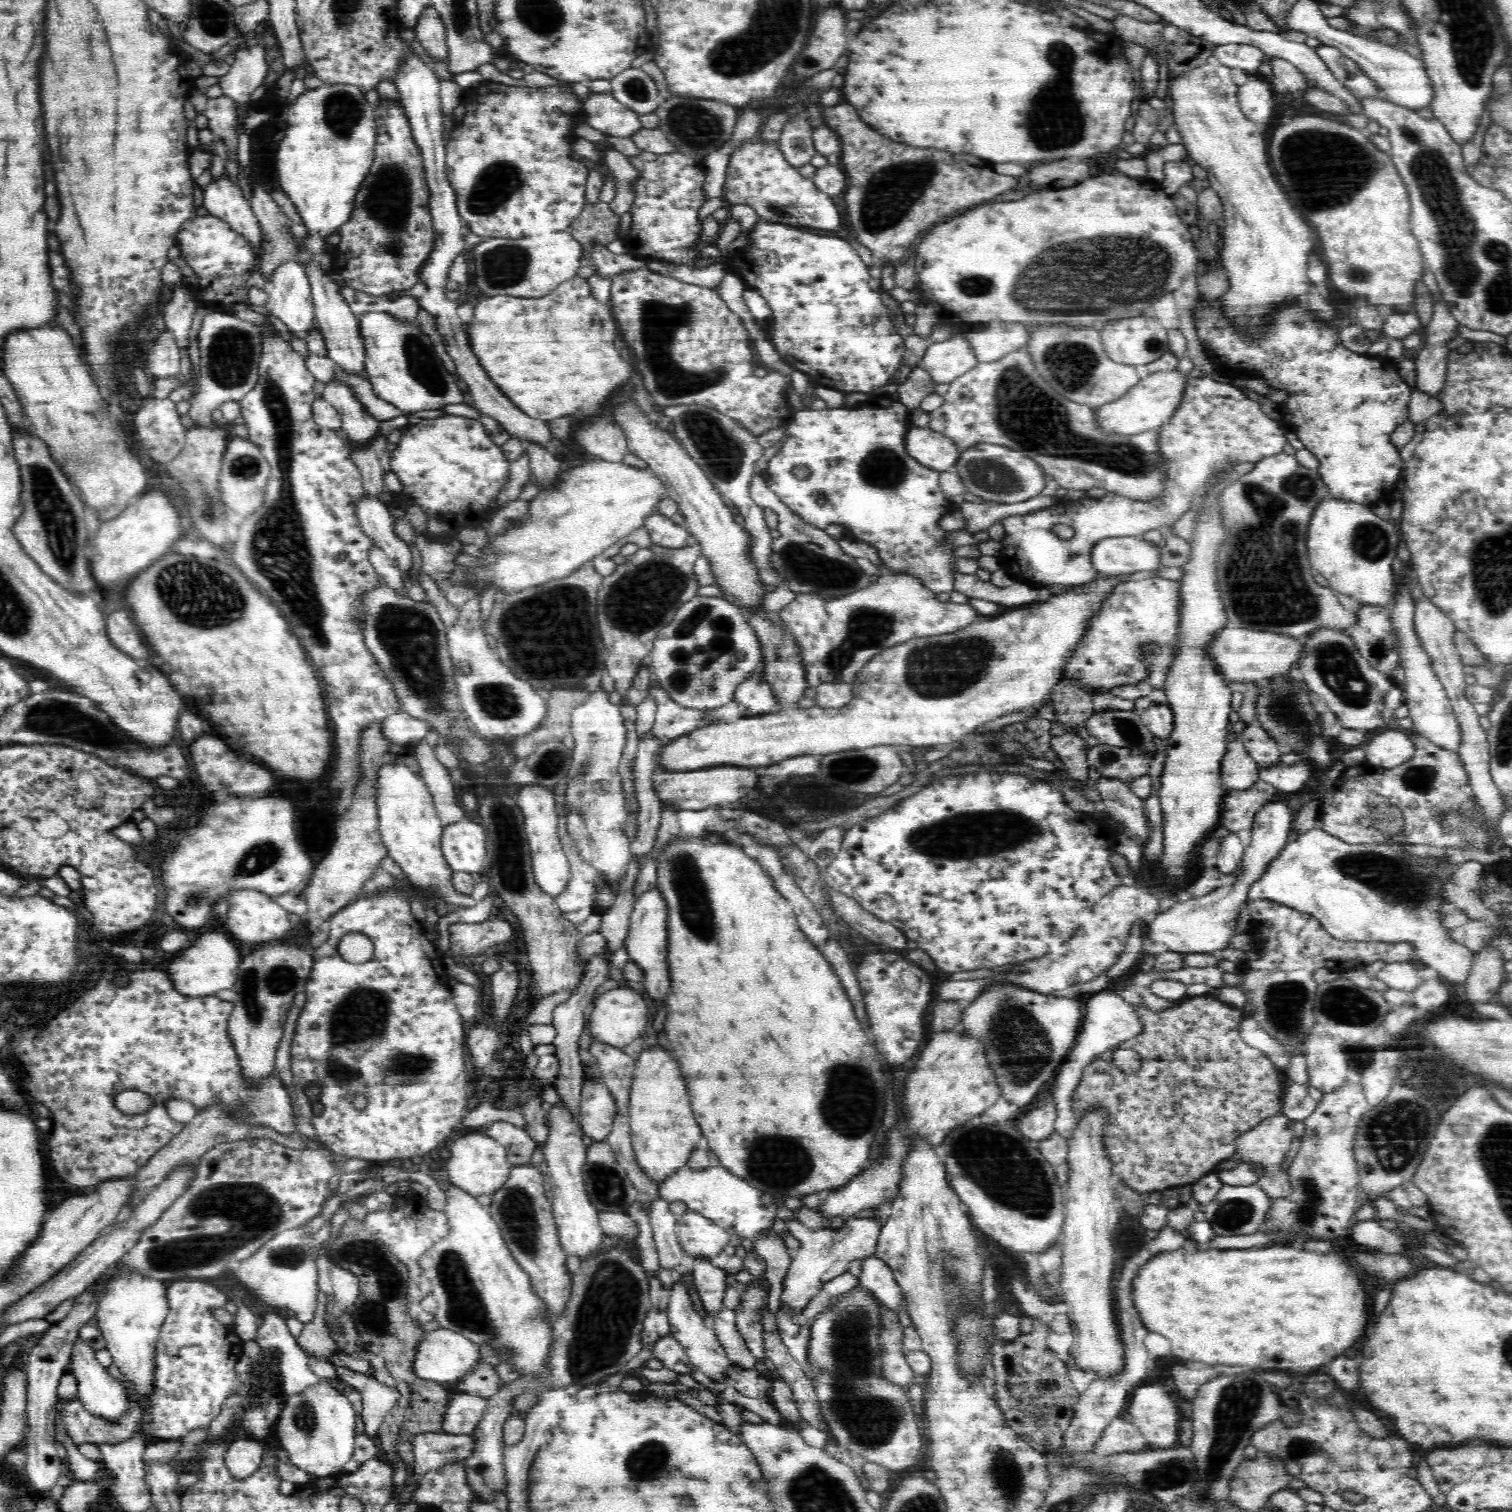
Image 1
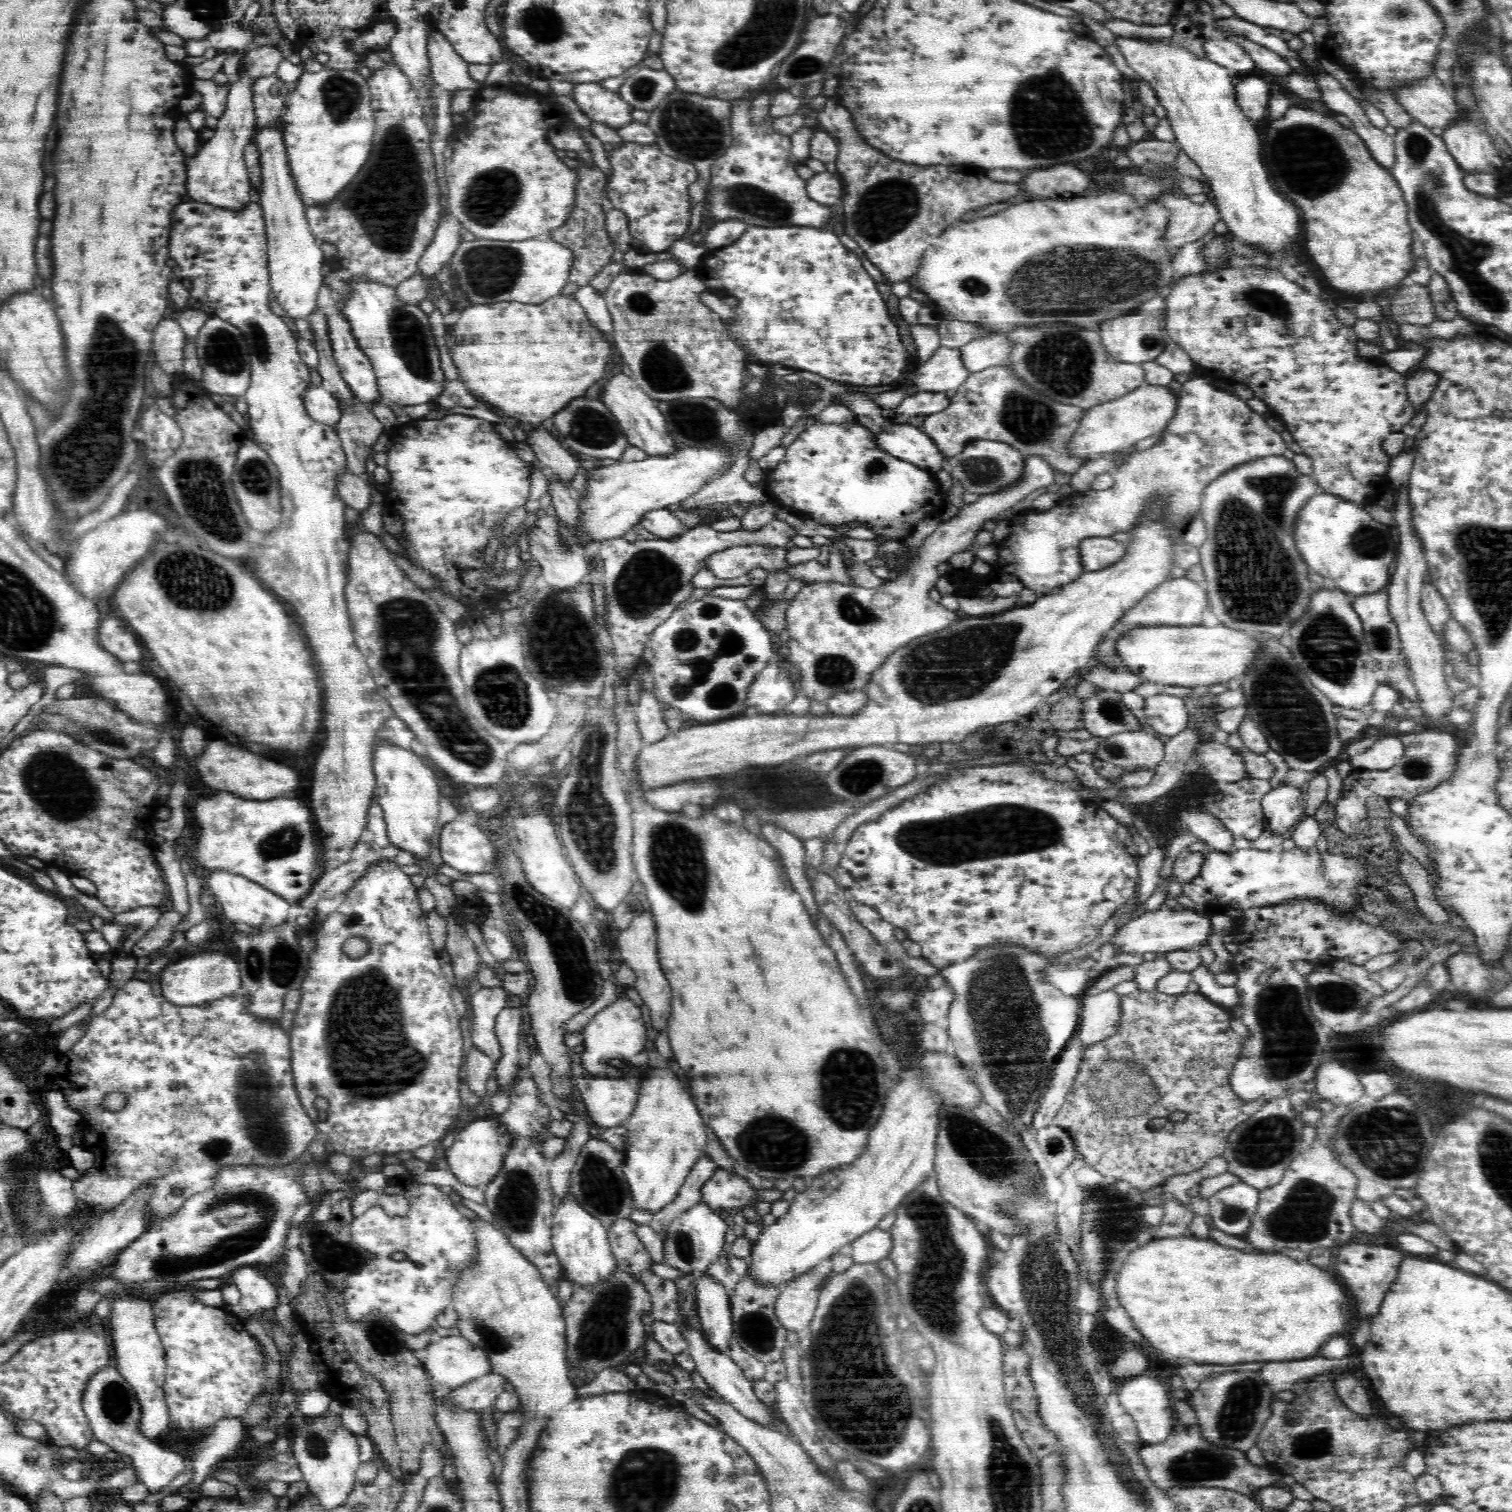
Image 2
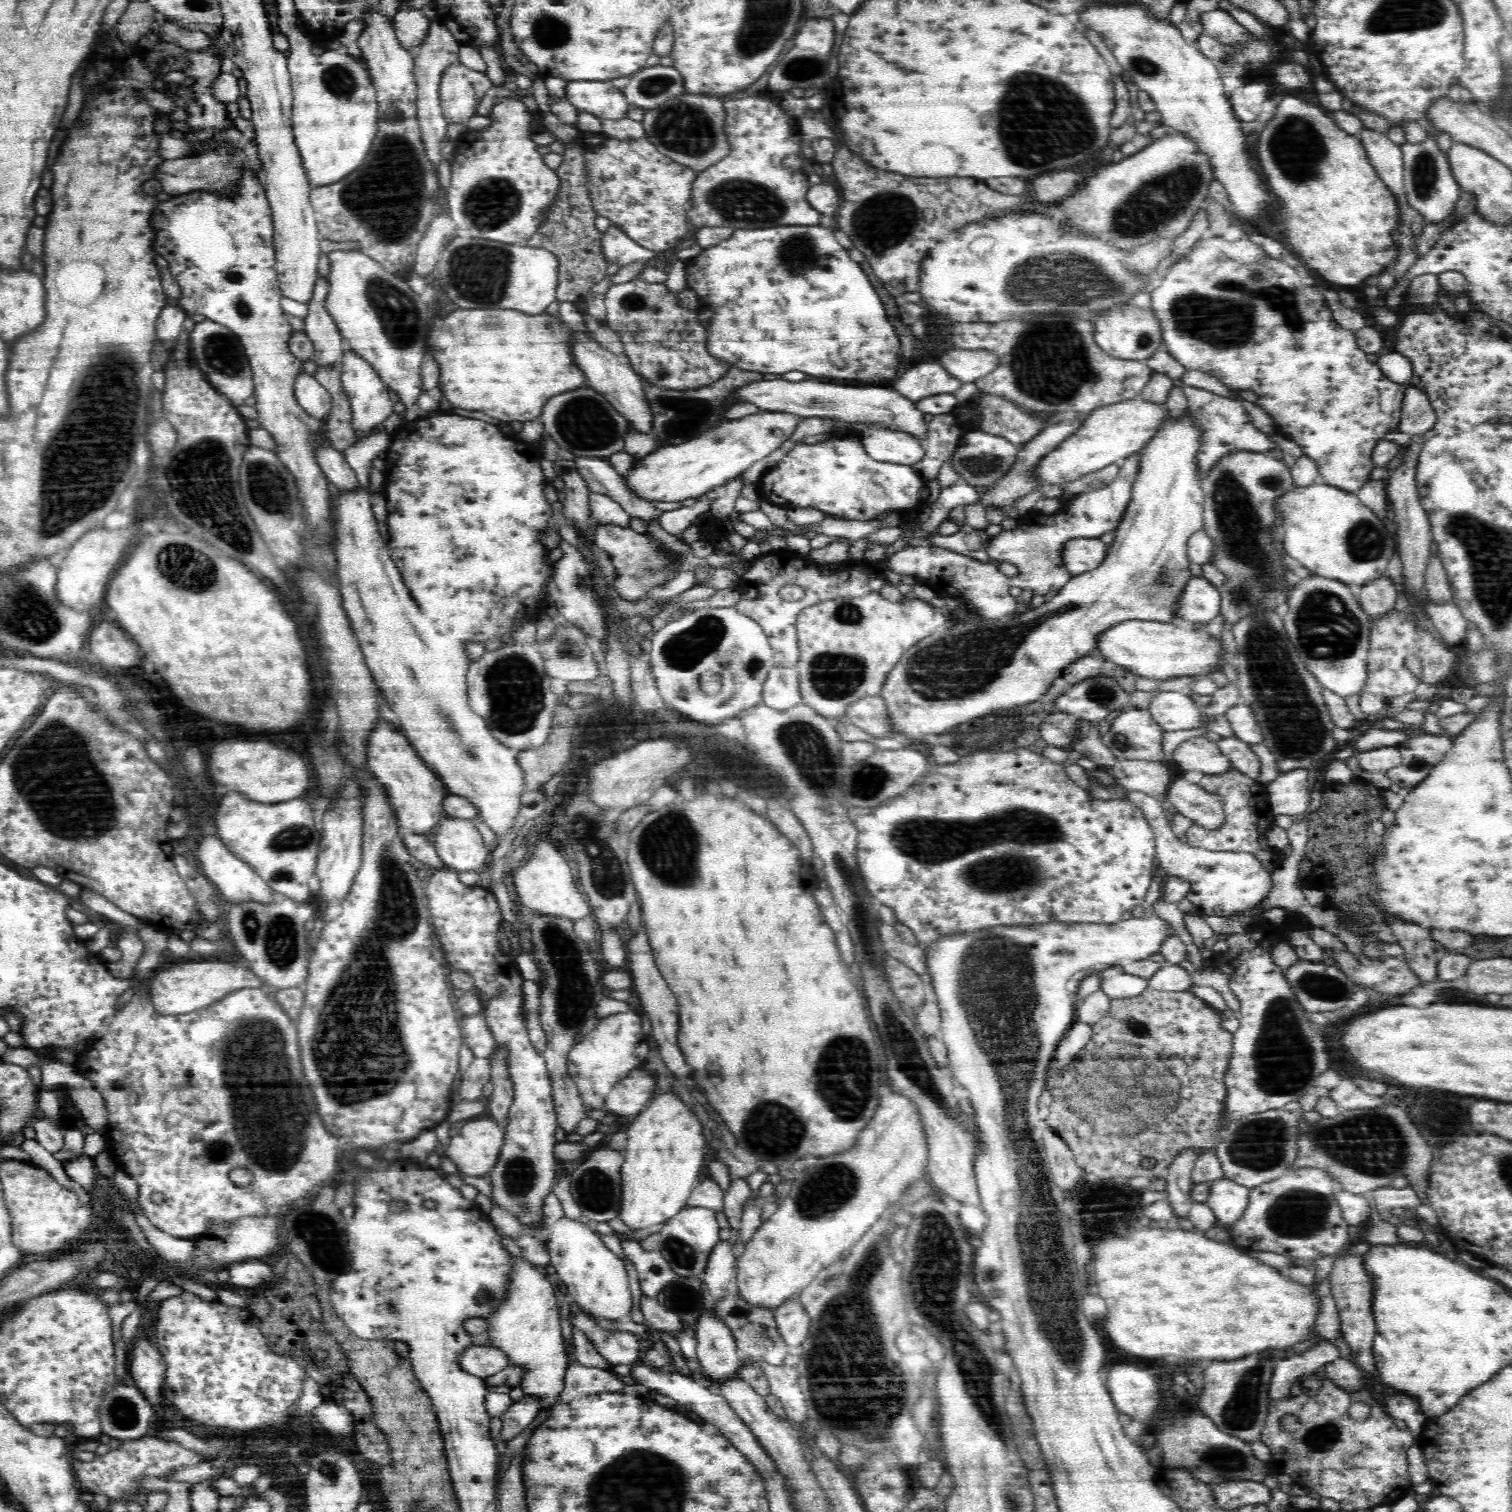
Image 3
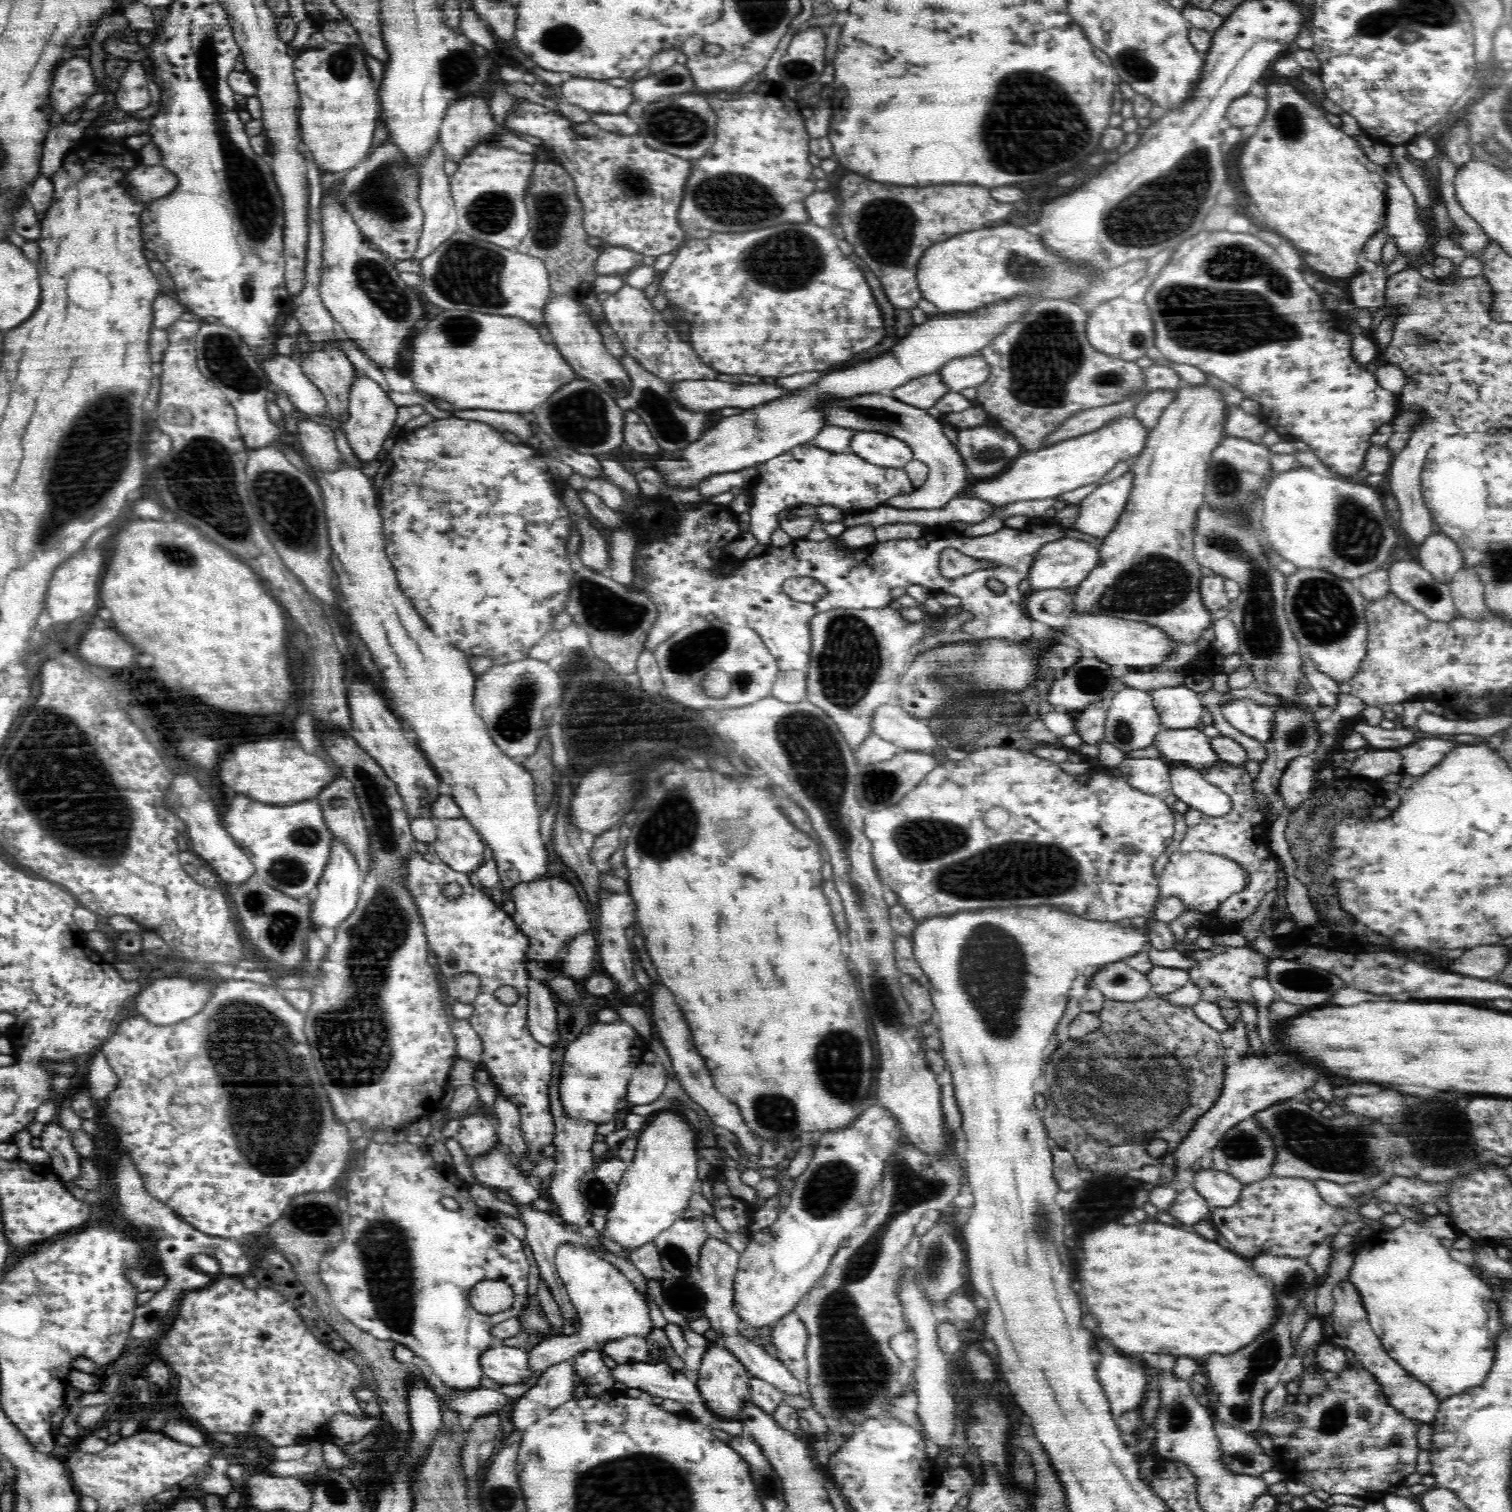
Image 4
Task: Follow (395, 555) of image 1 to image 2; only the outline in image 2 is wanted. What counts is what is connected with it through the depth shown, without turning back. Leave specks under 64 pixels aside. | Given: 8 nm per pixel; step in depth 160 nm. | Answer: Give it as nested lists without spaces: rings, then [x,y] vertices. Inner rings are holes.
[[[348,470],[338,474],[338,493],[347,506],[358,510],[360,514],[372,502],[369,483],[362,476],[356,476]]]

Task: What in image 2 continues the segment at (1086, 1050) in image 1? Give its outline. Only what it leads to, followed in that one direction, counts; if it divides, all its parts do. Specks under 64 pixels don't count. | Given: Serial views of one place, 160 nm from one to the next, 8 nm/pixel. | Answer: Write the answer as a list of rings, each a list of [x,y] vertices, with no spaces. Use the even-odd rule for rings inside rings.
[[[1114,989],[1090,994],[1082,1002],[1082,1018],[1076,1032],[1083,1046],[1108,1040],[1118,1030],[1121,1017],[1121,996]]]

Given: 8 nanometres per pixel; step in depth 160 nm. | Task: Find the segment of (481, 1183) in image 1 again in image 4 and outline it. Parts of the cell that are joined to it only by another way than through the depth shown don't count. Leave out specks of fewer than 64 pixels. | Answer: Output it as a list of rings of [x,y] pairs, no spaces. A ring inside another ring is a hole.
[[[474,1113],[461,1116],[461,1125],[455,1138],[462,1145],[462,1149],[464,1149],[470,1160],[475,1156],[486,1154],[486,1152],[498,1144],[499,1140],[496,1133],[496,1125],[490,1123],[484,1115]]]

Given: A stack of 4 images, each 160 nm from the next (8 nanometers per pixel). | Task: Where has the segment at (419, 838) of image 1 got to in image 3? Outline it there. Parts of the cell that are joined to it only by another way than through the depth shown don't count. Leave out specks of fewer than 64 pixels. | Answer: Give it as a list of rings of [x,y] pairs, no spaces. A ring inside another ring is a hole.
[[[381,720],[372,730],[368,740],[368,769],[371,776],[374,776],[378,785],[382,787],[383,794],[387,798],[389,808],[392,808],[393,815],[398,822],[398,829],[402,833],[415,834],[415,836],[425,836],[430,830],[434,829],[439,822],[444,818],[443,802],[446,798],[444,794],[444,784],[440,781],[438,775],[418,757],[414,747],[409,743],[409,740],[401,731],[395,731],[390,727],[387,721]]]

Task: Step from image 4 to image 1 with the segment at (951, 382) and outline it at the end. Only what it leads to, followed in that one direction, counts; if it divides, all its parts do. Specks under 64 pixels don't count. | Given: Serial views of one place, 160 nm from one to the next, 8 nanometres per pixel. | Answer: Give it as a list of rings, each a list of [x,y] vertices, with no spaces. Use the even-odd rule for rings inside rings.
[[[1016,322],[993,323],[977,331],[966,332],[975,348],[977,362],[994,362],[996,359],[1019,350],[1031,340],[1032,330]]]

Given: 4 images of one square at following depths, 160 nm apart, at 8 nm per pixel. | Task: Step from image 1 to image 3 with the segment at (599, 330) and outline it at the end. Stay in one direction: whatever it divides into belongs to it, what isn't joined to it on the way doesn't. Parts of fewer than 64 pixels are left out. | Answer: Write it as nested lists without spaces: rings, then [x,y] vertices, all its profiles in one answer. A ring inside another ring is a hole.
[[[499,308],[459,309],[442,319],[442,332],[436,336],[429,354],[440,368],[440,390],[444,400],[466,410],[482,410],[504,422],[526,422],[540,416],[548,398],[584,386],[584,374],[578,370],[570,354],[570,338],[572,332],[564,322],[541,312],[532,315]]]

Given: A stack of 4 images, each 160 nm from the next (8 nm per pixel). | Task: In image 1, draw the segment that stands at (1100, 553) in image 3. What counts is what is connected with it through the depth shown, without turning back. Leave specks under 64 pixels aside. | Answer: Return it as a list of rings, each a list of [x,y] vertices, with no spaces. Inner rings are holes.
[[[1141,536],[1107,538],[1092,549],[1092,563],[1102,575],[1156,570],[1162,562],[1161,548],[1152,547]]]

